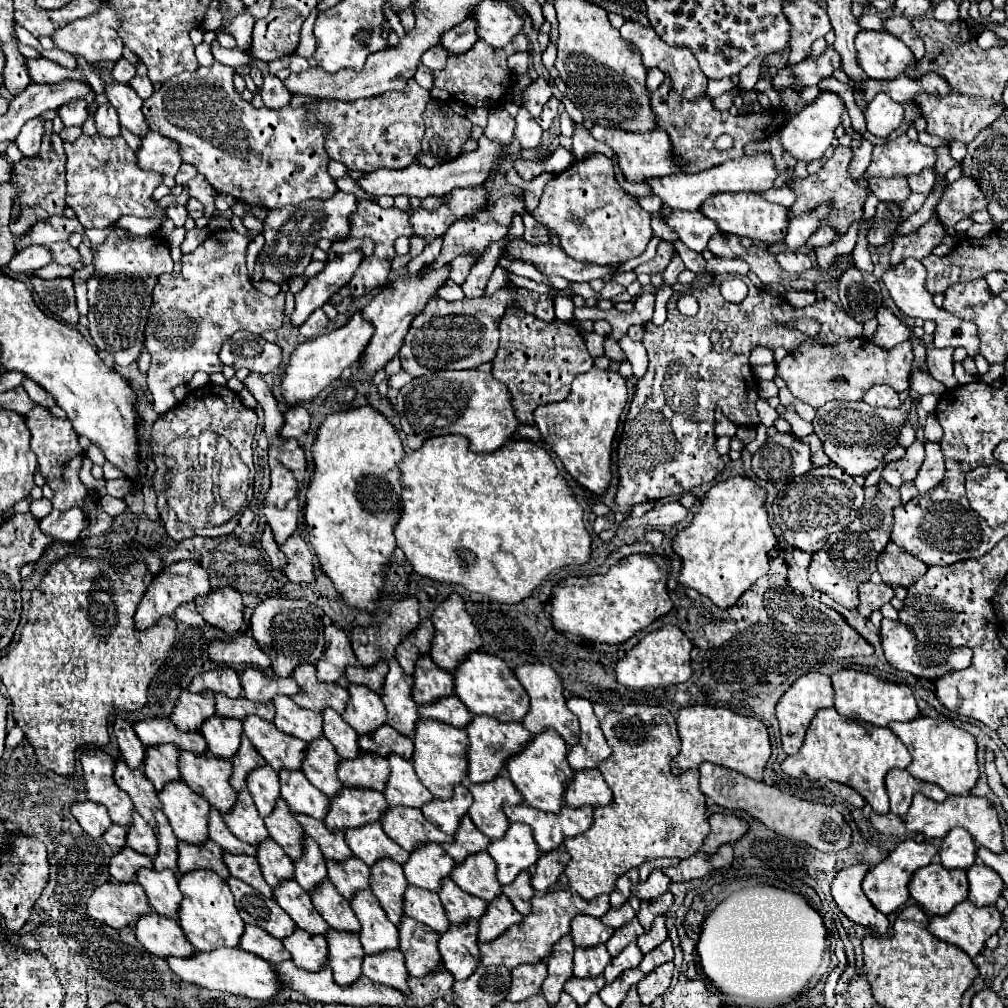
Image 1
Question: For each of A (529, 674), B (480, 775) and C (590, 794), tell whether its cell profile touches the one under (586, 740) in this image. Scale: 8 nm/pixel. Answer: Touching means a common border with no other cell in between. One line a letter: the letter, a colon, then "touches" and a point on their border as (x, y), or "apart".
A: touches (576, 719)
B: apart
C: touches (586, 769)

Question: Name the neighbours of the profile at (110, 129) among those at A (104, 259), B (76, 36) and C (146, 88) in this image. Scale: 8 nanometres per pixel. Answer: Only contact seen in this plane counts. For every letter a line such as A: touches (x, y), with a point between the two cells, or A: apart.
A: apart
B: apart
C: apart

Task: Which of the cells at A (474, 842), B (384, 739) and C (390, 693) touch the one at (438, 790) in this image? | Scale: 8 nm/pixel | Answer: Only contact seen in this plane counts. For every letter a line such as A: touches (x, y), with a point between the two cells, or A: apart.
A: apart
B: touches (412, 749)
C: touches (415, 728)

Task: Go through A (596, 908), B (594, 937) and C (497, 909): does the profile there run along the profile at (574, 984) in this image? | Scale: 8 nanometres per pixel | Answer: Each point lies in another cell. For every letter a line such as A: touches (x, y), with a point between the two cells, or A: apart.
A: apart
B: apart
C: apart

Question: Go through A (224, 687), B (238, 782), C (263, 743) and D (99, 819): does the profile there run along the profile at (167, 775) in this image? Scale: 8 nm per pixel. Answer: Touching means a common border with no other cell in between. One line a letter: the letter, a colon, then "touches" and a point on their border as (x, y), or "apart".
A: apart
B: apart
C: apart
D: apart

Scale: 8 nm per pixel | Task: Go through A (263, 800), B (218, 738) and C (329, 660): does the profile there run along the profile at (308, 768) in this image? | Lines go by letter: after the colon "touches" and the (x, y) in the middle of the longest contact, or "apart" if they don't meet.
A: apart
B: apart
C: apart

